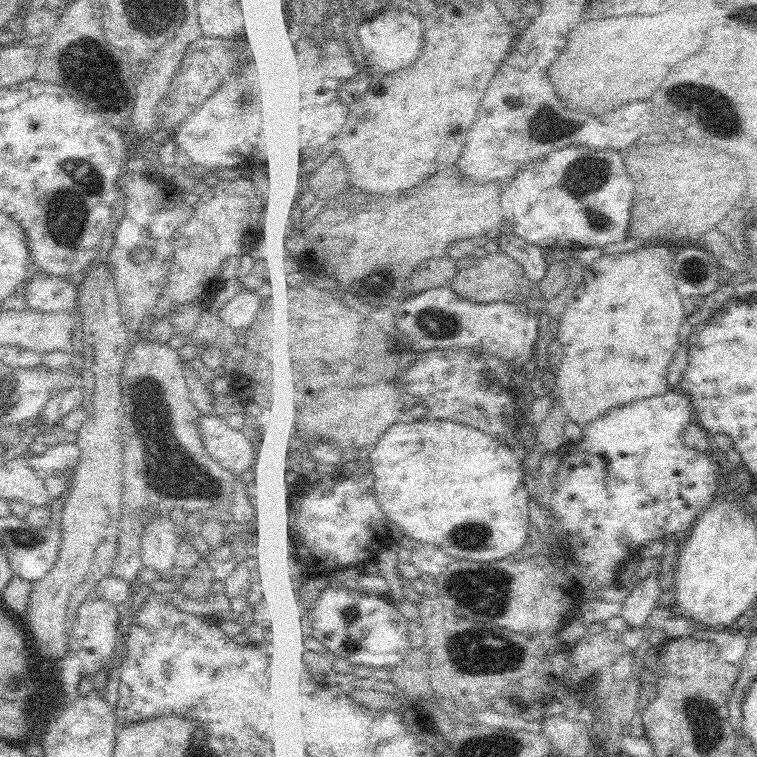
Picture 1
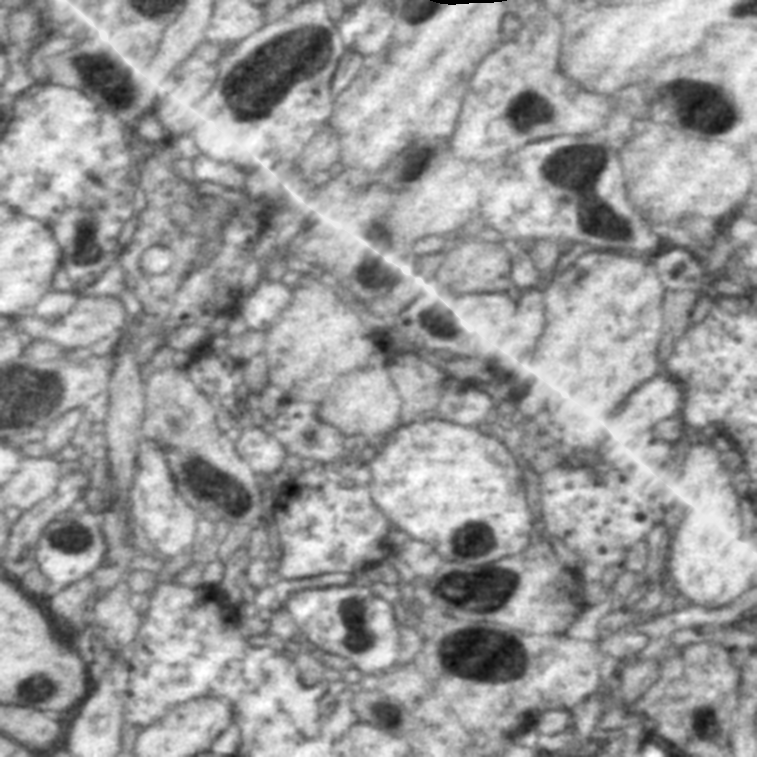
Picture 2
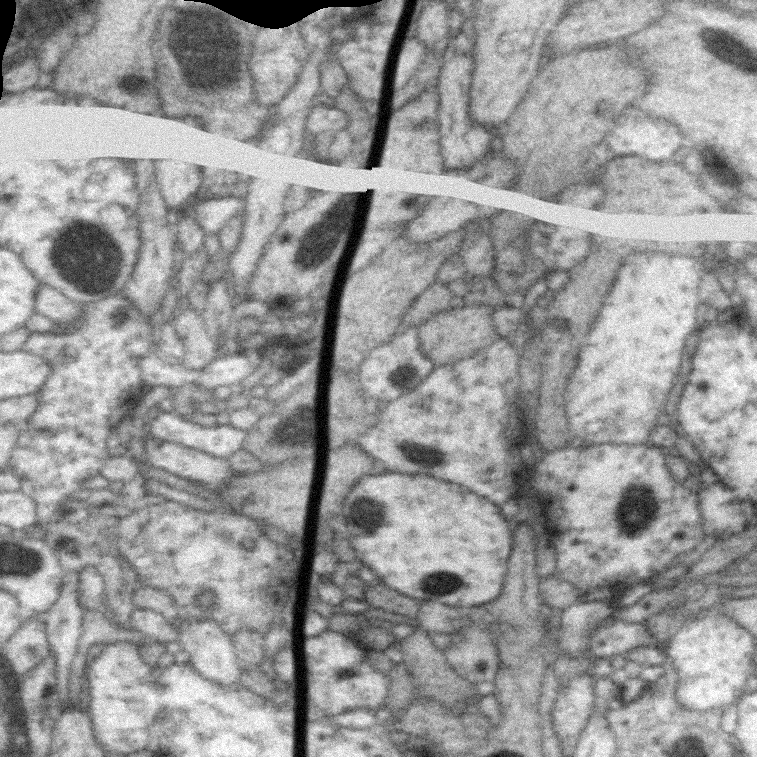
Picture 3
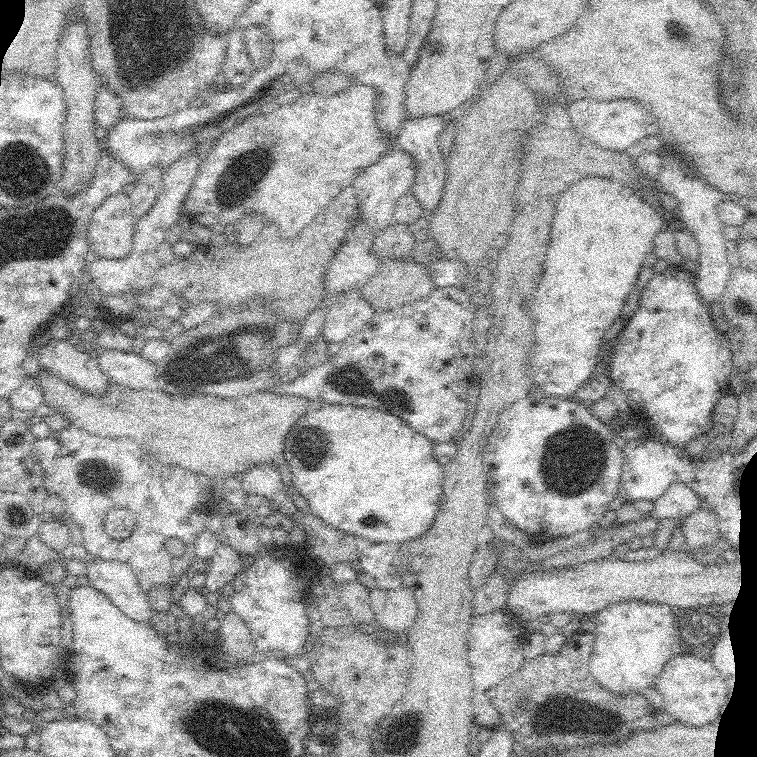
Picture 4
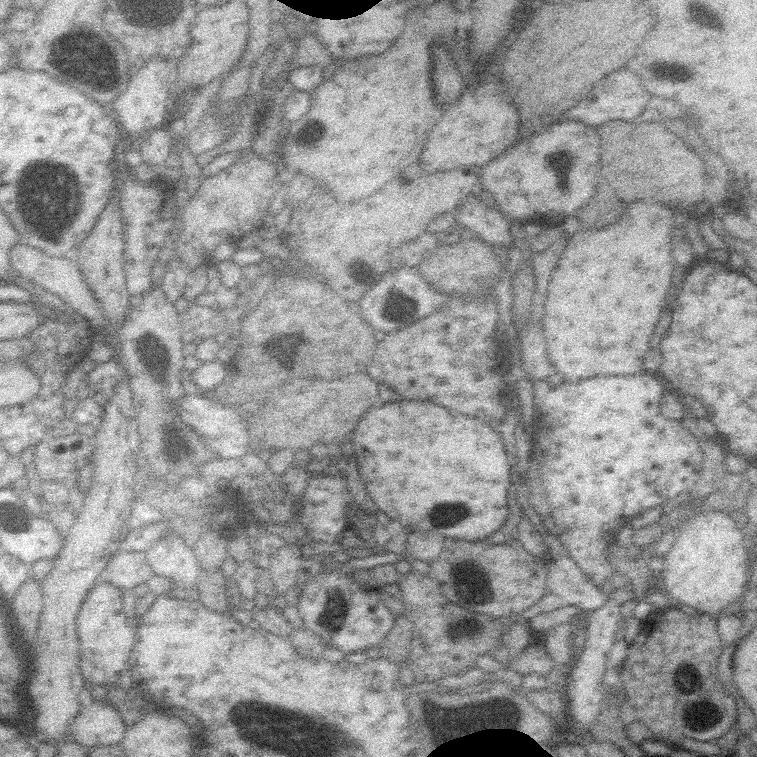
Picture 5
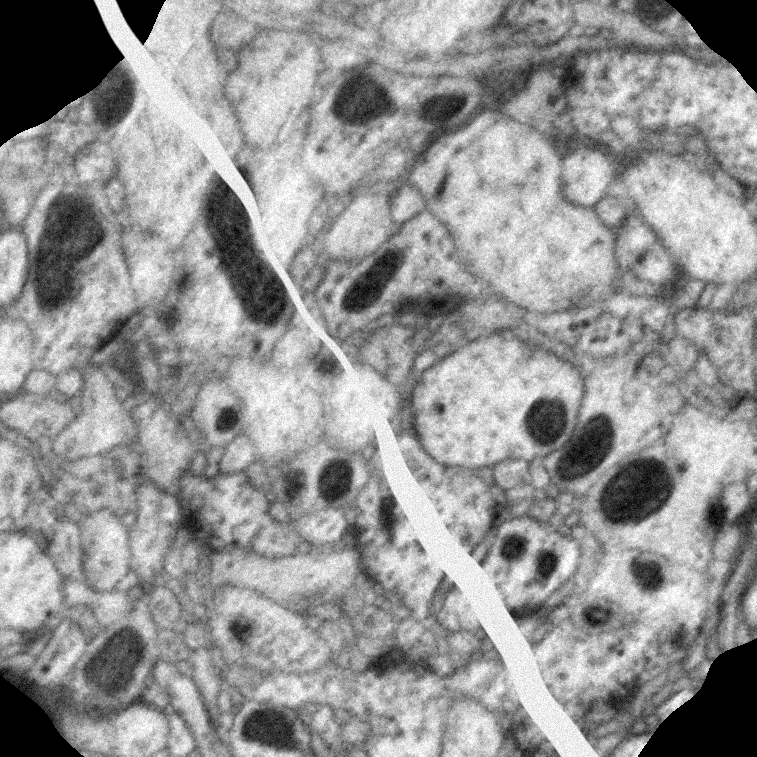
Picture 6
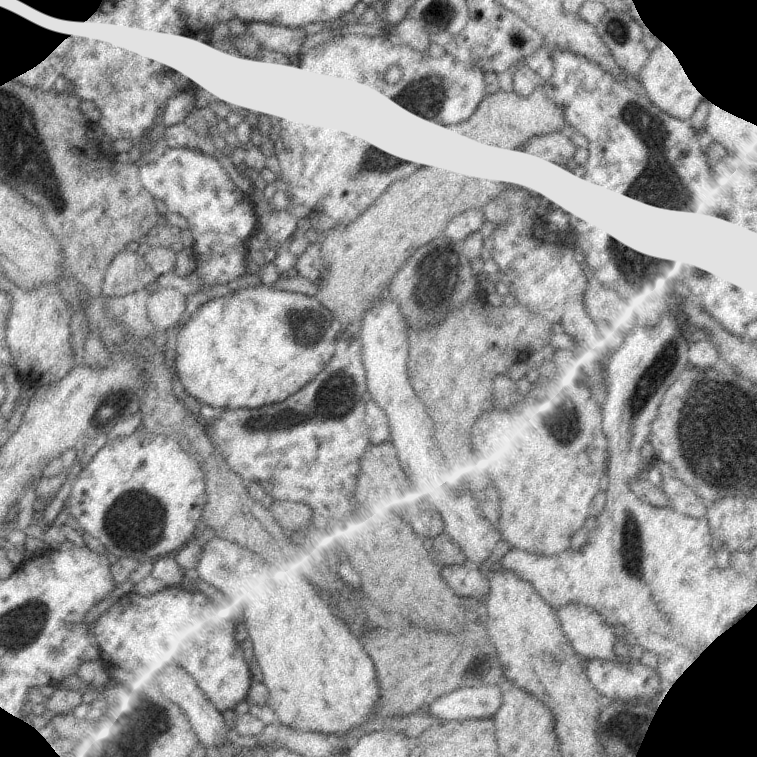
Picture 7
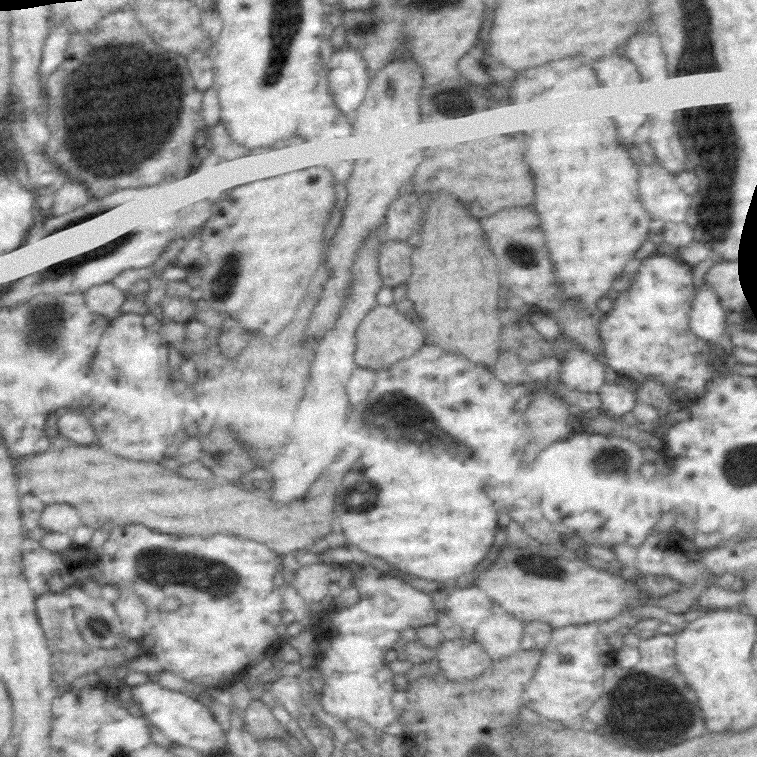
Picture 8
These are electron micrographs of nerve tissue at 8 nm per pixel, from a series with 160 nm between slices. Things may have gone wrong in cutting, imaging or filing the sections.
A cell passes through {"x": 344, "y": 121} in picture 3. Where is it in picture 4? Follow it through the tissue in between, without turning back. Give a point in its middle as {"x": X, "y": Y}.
{"x": 238, "y": 69}

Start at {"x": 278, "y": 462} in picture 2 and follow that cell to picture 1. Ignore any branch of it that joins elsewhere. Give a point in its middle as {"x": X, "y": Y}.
{"x": 234, "y": 449}

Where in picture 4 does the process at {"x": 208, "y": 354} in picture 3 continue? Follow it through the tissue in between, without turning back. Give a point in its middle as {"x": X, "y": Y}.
{"x": 111, "y": 233}

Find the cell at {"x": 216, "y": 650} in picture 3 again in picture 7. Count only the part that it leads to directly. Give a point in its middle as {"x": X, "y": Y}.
{"x": 287, "y": 41}

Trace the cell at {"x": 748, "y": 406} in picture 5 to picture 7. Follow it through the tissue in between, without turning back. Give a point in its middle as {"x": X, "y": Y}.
{"x": 142, "y": 639}

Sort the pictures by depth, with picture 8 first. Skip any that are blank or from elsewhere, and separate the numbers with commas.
8, 7, 4, 3, 5, 1, 2, 6

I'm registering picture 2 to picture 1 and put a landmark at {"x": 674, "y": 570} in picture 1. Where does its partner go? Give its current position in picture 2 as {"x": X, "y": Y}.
{"x": 667, "y": 576}

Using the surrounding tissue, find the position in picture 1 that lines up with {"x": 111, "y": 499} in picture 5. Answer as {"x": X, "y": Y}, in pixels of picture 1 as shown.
{"x": 96, "y": 517}

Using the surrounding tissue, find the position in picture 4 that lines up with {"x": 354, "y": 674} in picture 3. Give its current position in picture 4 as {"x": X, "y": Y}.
{"x": 289, "y": 607}

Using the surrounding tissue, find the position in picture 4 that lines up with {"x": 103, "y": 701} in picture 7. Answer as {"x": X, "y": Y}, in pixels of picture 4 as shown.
{"x": 748, "y": 373}

